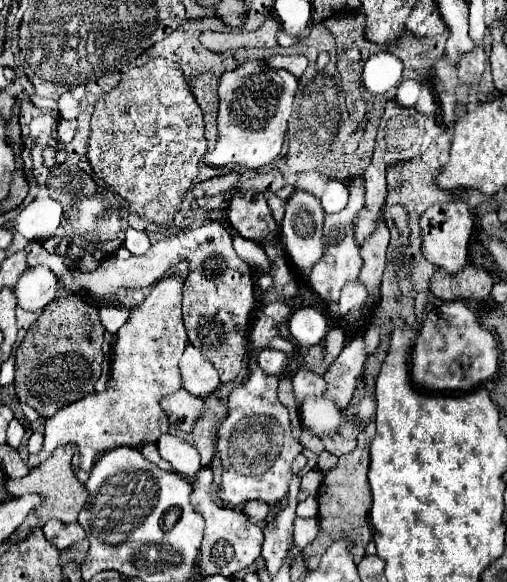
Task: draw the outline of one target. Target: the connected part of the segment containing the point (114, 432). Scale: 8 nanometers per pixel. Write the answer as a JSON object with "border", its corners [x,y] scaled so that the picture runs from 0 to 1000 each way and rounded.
{"border":[[[339,473],[318,479],[300,493],[300,500],[288,507],[284,521],[268,524],[256,531],[252,555],[237,562],[229,572],[229,589],[225,589],[225,617],[221,617],[221,637],[217,651],[209,655],[209,672],[185,682],[166,682],[134,699],[122,699],[110,706],[107,716],[91,720],[91,737],[87,737],[87,765],[83,775],[71,782],[55,782],[51,802],[67,806],[83,792],[91,792],[103,775],[118,765],[146,761],[158,771],[158,806],[178,809],[178,802],[189,796],[193,785],[217,771],[229,771],[237,765],[249,768],[280,768],[288,761],[308,761],[308,754],[331,741],[331,716],[316,699],[316,686],[323,679],[335,679],[351,668],[359,668],[359,651],[355,651],[355,610],[363,607],[363,596],[371,589],[367,565],[359,558],[359,495],[361,481],[353,473]]]}

